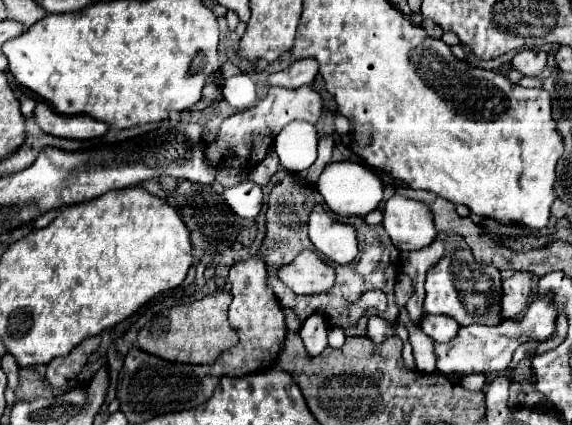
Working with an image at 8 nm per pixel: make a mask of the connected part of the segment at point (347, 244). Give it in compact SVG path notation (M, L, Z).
M315 205L309 215L309 239L321 255L335 263L347 265L359 253L355 227L335 221L323 205Z

